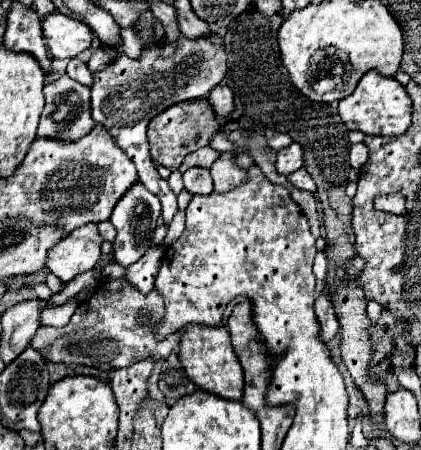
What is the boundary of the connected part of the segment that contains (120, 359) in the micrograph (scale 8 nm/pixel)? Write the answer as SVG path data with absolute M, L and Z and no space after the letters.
M126 278L100 280L92 298L78 308L78 312L64 328L40 326L36 330L36 336L30 340L30 346L36 348L50 362L84 364L84 366L94 366L102 370L126 368L150 356L166 358L172 350L178 350L180 332L174 332L170 340L166 338L162 342L156 342L154 338L156 320L148 320L146 324L140 324L136 320L140 312L148 312L150 316L160 320L164 316L162 296L156 290L152 290L150 294L142 294Z

